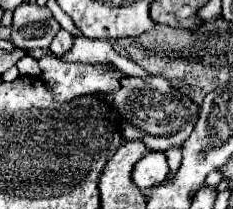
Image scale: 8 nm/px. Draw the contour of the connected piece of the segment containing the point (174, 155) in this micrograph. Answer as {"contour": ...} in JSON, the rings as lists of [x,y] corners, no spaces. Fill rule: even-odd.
{"contour":[[[171,148],[171,150],[165,152],[165,156],[167,156],[167,162],[169,162],[169,172],[171,172],[167,176],[167,180],[169,180],[181,168],[181,148]]]}

